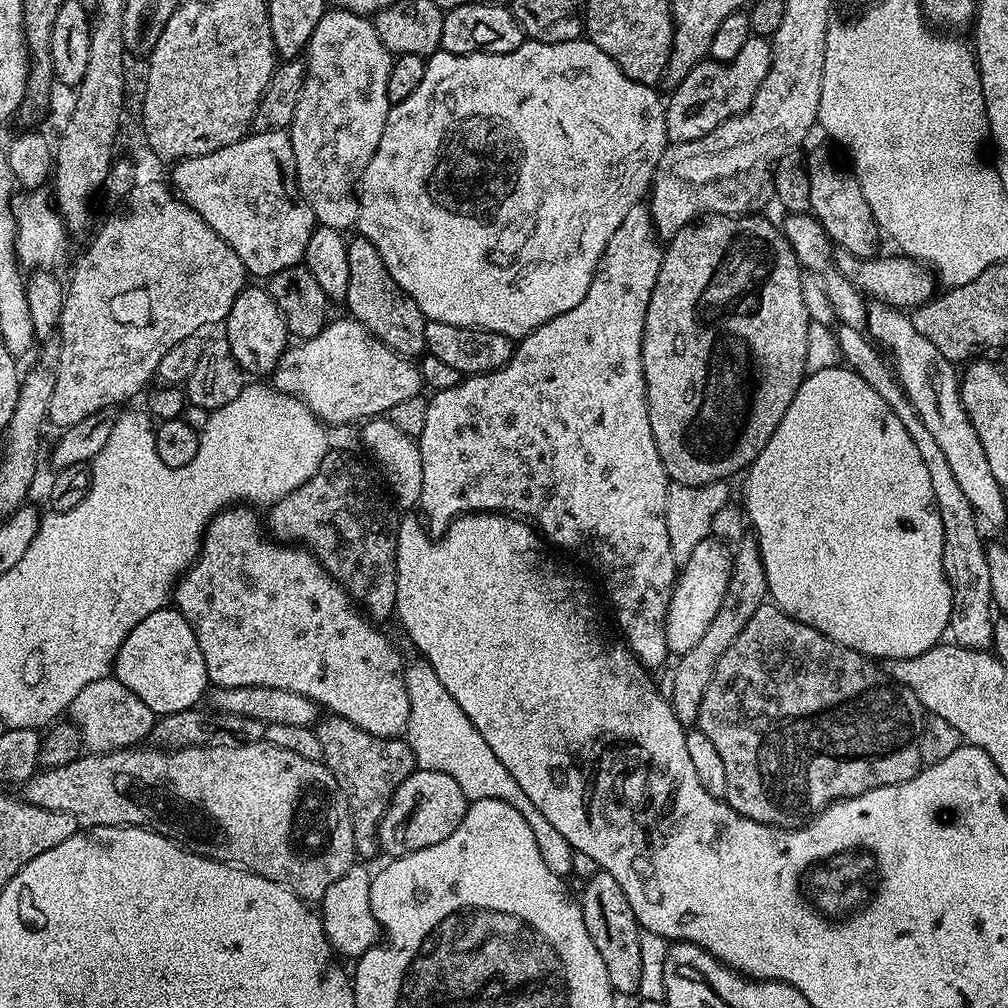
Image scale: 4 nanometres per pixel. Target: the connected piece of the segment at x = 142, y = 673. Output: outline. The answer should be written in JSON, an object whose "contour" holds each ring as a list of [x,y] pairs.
{"contour":[[[172,606],[154,610],[154,614],[142,618],[142,622],[126,634],[126,642],[122,642],[116,652],[114,678],[122,682],[126,690],[134,690],[157,717],[197,707],[203,696],[205,699],[210,684],[202,650],[198,650],[198,638],[194,638],[190,622]]]}

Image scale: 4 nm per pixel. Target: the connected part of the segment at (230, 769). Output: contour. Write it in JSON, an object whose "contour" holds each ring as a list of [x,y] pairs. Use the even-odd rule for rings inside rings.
{"contour":[[[267,742],[250,746],[210,746],[165,750],[133,746],[117,752],[81,754],[66,766],[46,768],[25,780],[23,799],[46,810],[74,814],[77,821],[102,828],[147,828],[167,836],[207,860],[234,864],[286,886],[305,902],[319,902],[358,860],[348,800],[324,763],[301,758]]]}

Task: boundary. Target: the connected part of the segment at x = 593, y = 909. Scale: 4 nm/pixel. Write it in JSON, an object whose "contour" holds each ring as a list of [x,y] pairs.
{"contour":[[[599,870],[591,878],[583,881],[584,893],[578,899],[582,910],[582,922],[586,922],[586,931],[598,949],[602,963],[606,965],[606,978],[610,978],[613,993],[635,997],[639,990],[642,975],[641,943],[642,931],[634,909],[622,894],[622,886],[610,878],[606,871]]]}

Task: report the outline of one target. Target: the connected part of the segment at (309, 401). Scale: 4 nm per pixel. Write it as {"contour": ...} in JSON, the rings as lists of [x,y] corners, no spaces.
{"contour":[[[333,319],[317,336],[293,343],[285,351],[270,376],[276,391],[296,396],[328,426],[383,417],[398,402],[421,395],[424,379],[409,357],[386,346],[364,324],[343,319]]]}

